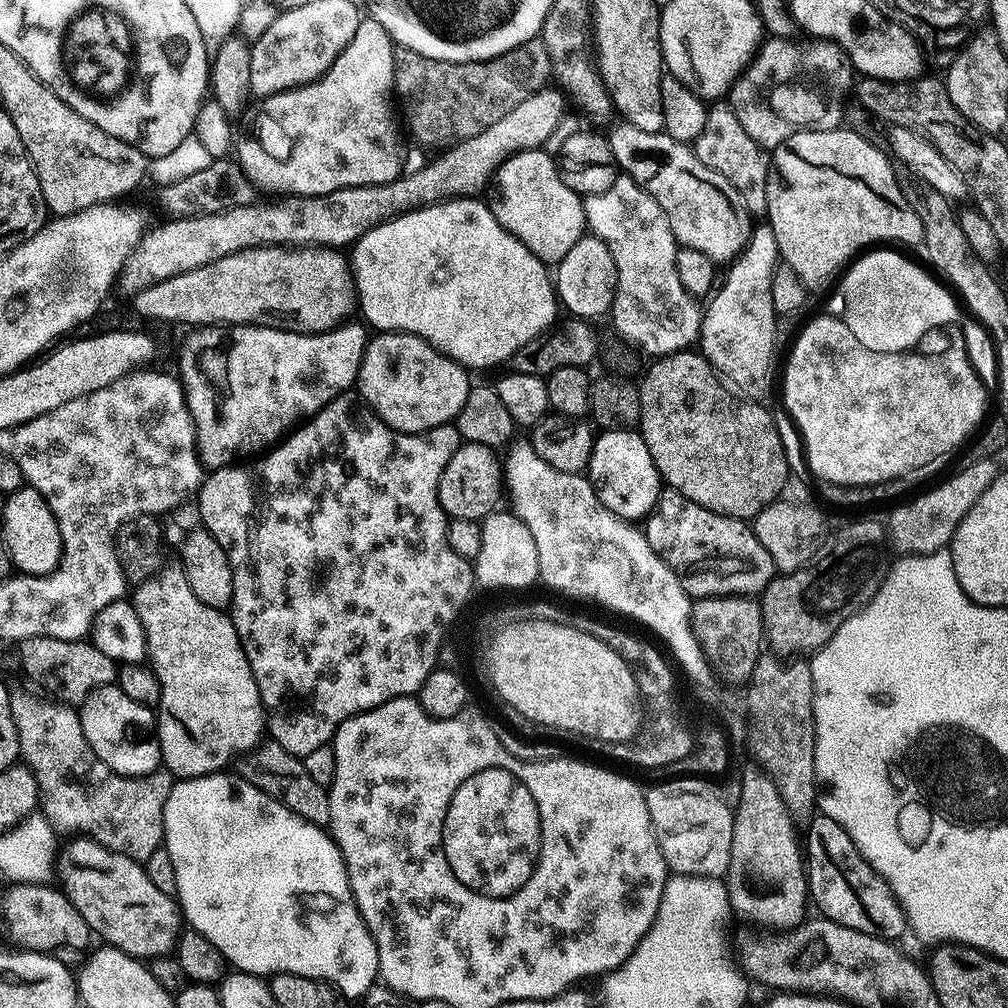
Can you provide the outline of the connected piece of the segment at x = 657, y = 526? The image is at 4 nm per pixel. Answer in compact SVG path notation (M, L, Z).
M670 487L661 491L660 501L647 517L642 531L652 549L676 571L680 585L692 598L752 598L763 593L764 587L777 575L770 554L766 554L752 533L751 523L714 514L714 510L706 510L706 506L698 506L698 502L690 502L690 498Z

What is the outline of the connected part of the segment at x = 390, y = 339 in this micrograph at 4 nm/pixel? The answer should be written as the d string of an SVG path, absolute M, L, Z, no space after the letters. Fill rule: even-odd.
M380 332L373 335L364 348L355 387L360 388L359 399L371 408L386 426L396 432L419 434L455 421L462 406L466 406L466 398L474 386L473 381L468 381L468 376L469 369L433 348L420 336L412 336L408 332Z

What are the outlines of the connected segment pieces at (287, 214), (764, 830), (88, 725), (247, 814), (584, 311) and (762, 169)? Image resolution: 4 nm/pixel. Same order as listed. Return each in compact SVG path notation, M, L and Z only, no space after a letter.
M545 86L518 102L510 114L486 126L486 130L463 137L453 146L445 147L441 156L433 155L420 170L404 172L397 180L385 184L343 188L321 196L285 196L273 199L276 200L273 204L253 202L209 216L165 219L161 228L149 227L140 237L138 246L122 266L118 288L125 292L125 297L131 298L166 278L247 248L315 246L344 250L355 245L371 228L403 212L413 212L443 200L479 197L480 191L493 183L496 172L511 156L532 148L543 149L547 145L544 143L553 139L555 128L566 115L564 104L563 91Z
M751 766L740 776L740 801L734 804L730 862L726 873L728 902L733 913L745 916L752 924L761 924L764 930L787 930L804 923L804 903L809 903L806 864L802 859L802 844L796 841L792 829L793 813L782 802L778 790L767 773Z
M119 683L94 690L79 705L78 711L86 743L106 766L110 766L110 770L123 776L149 776L161 767L160 743L156 737L157 713L122 694Z
M227 771L213 772L211 776L195 776L189 780L177 779L173 783L164 807L164 842L171 860L174 861L174 874L178 874L175 895L183 919L190 923L191 931L201 932L221 953L233 969L247 972L261 978L271 977L278 972L289 972L306 978L323 980L331 984L341 996L349 1001L359 1001L377 983L380 974L378 950L370 930L352 897L352 887L348 881L348 871L335 840L321 825L312 824L305 816L298 815L283 799L275 800L268 792L263 792L256 784L243 780L240 776L227 776Z
M585 234L578 242L574 242L574 246L570 246L570 254L566 254L566 258L555 265L554 287L559 303L563 307L565 304L573 317L607 317L616 297L616 267L606 242L591 234Z
M709 107L708 121L702 130L702 134L695 140L694 148L697 153L720 152L714 159L715 167L720 173L742 194L742 202L746 202L746 210L753 218L764 218L768 214L768 199L766 198L766 186L768 185L768 173L770 171L770 156L761 144L754 142L750 134L746 134L742 122L733 114L731 107Z

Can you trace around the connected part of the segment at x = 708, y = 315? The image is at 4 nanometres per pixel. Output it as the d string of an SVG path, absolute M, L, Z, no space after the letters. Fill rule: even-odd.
M767 222L757 223L747 246L727 269L726 286L711 293L708 308L706 304L702 312L699 351L741 397L752 402L767 401L772 392L772 359L776 356L778 314L770 298L770 286L780 263L774 230Z

